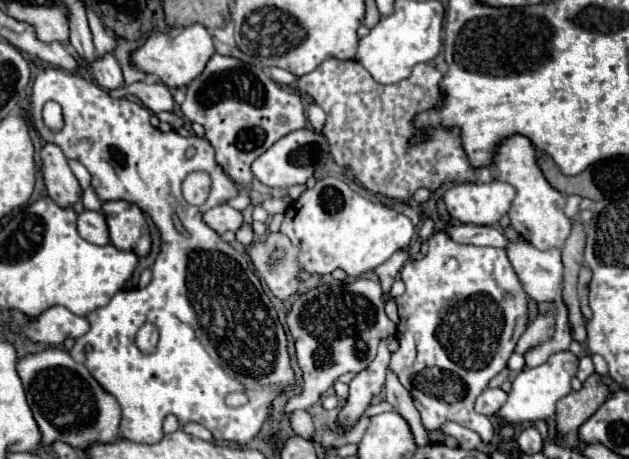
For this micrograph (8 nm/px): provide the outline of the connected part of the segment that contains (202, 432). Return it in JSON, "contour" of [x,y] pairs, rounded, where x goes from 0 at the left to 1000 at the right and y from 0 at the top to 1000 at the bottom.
{"contour":[[[296,922],[296,926],[289,926],[289,935],[293,935],[296,943],[302,943],[302,948],[308,948],[308,952],[324,956],[324,961],[340,961],[340,956],[337,956],[337,943],[334,943],[328,930],[315,926],[315,922]]]}

